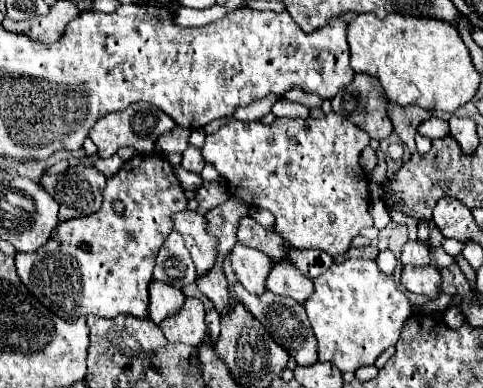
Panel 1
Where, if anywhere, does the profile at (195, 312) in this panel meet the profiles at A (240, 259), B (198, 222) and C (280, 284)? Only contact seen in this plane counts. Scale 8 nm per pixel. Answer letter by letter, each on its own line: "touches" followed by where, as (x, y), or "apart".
A: apart
B: apart
C: apart

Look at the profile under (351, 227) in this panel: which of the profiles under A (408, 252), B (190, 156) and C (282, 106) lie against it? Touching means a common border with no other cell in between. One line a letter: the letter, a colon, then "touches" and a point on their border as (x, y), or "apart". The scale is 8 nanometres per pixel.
A: apart
B: touches (203, 157)
C: touches (292, 117)

